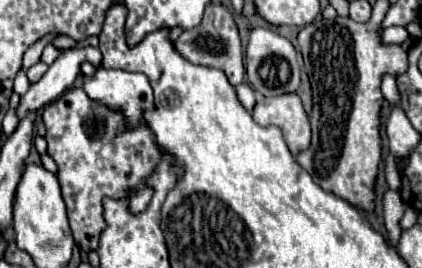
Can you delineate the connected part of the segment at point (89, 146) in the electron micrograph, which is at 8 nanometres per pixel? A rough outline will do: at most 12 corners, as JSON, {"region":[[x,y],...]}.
{"region":[[83,88],[43,108],[72,236],[95,250],[103,196],[133,212],[161,158],[147,126]]}

